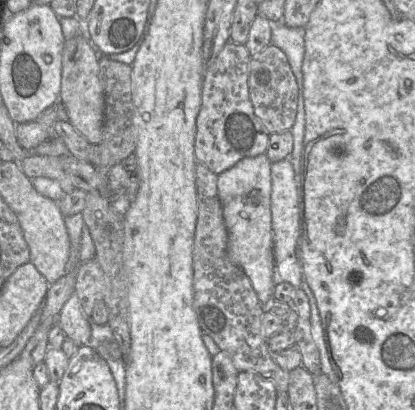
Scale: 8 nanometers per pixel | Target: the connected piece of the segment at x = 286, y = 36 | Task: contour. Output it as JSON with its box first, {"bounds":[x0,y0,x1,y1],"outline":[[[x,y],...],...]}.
{"bounds":[271,21,305,96],"outline":[[[271,21],[271,43],[280,48],[289,61],[298,85],[298,96],[303,95],[303,61],[305,56],[305,27],[292,28],[283,22]]]}

